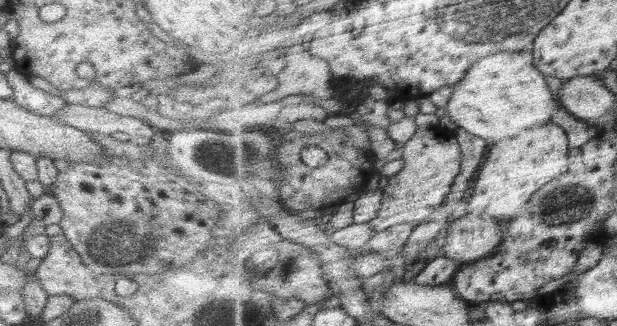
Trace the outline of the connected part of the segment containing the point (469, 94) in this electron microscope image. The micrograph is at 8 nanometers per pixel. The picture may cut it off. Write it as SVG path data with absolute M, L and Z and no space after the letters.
M528 51L484 57L454 88L446 107L449 116L460 127L491 142L511 139L532 127L548 124L556 112L564 109L559 96L550 90L546 75L535 64L535 56Z

